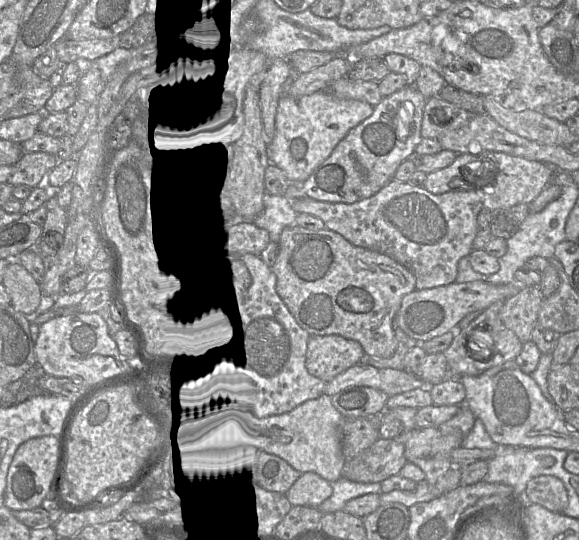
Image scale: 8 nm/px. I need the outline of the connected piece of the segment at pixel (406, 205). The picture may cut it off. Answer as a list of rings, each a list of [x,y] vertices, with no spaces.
[[[395,179],[375,195],[356,203],[329,203],[303,197],[291,201],[290,206],[296,213],[306,213],[321,219],[327,229],[340,234],[353,245],[387,255],[405,266],[416,278],[416,290],[456,282],[458,263],[473,250],[473,241],[477,233],[477,216],[484,208],[474,190],[451,190],[436,195],[423,186],[413,186]]]

